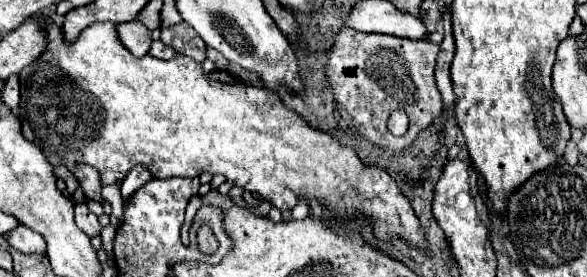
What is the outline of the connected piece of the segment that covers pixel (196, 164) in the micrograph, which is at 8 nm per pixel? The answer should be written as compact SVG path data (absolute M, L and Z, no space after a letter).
M44 18L42 20L42 30L46 34L46 40L48 40L48 46L46 50L28 66L24 68L24 72L20 72L20 110L18 110L18 118L22 122L22 134L26 140L30 140L32 144L40 146L42 152L46 152L50 164L62 164L66 168L70 168L76 160L78 162L86 162L90 166L94 166L98 172L100 172L100 178L102 178L102 186L108 186L108 184L116 184L120 180L124 180L124 176L130 172L130 168L134 168L136 164L144 164L146 168L150 168L152 176L154 178L172 178L172 176L198 176L202 172L208 172L208 174L224 174L232 184L236 186L242 186L244 190L248 192L258 192L262 200L270 200L276 208L280 210L286 210L286 208L294 208L294 204L298 202L300 196L304 196L308 202L312 198L318 198L320 202L328 202L332 206L332 210L336 212L338 218L344 218L344 216L352 216L356 212L362 212L366 214L372 222L374 222L374 234L378 240L390 240L392 236L400 236L404 240L408 240L410 244L418 246L418 248L426 248L426 242L424 242L424 232L420 230L420 224L412 212L412 206L408 204L406 196L402 196L400 188L396 186L396 182L380 168L370 168L370 166L364 166L356 152L346 148L346 146L340 146L336 140L332 140L328 134L324 132L318 132L314 128L308 126L308 122L298 116L296 112L288 110L278 96L274 96L272 90L268 88L254 88L246 82L242 82L240 78L236 78L234 74L226 72L226 70L218 70L218 76L214 74L204 74L202 66L196 64L194 60L188 60L188 56L180 56L176 54L172 60L158 60L150 54L146 54L144 58L136 58L132 56L132 52L128 52L128 48L120 42L118 38L118 32L116 32L116 24L112 22L102 22L102 24L92 24L88 26L76 42L66 42L64 40L64 32L62 32L62 26L58 26L52 18Z

